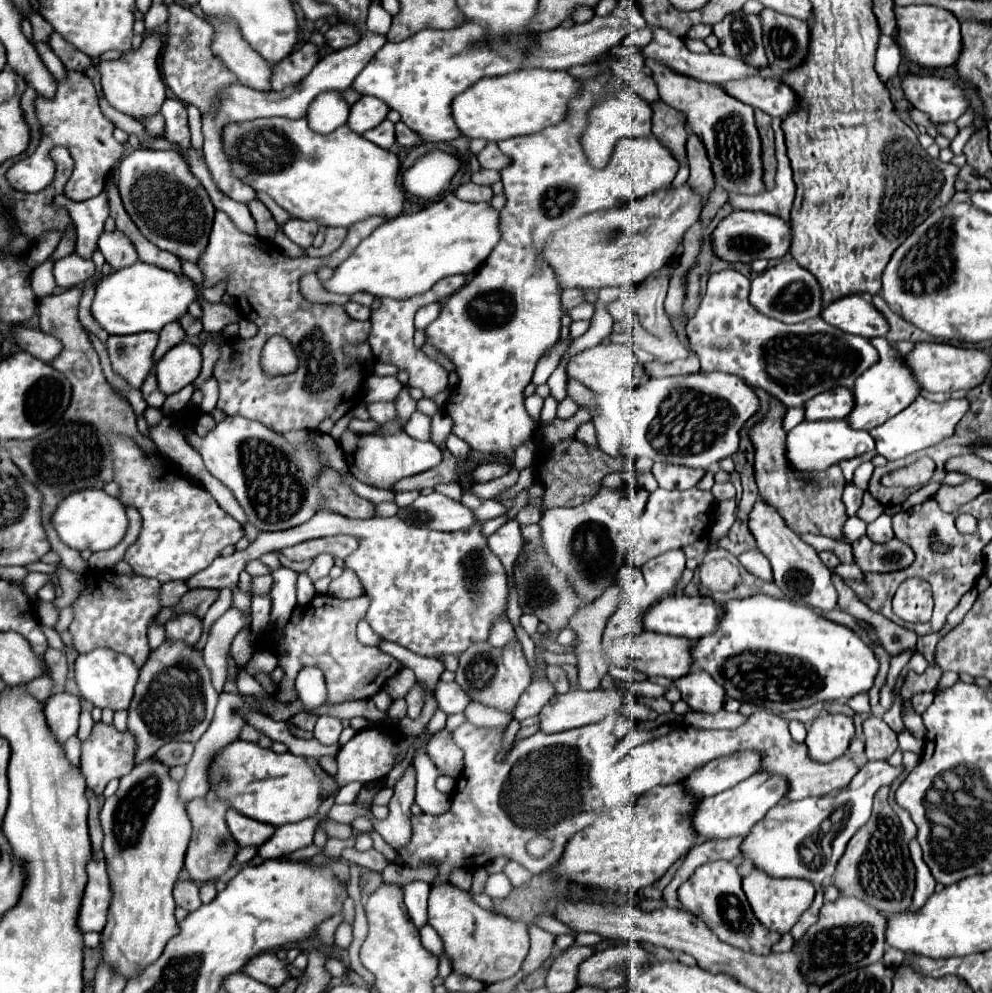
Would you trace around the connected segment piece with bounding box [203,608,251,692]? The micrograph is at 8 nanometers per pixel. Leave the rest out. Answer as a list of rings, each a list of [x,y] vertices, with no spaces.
[[[229,608],[213,626],[209,632],[209,640],[203,648],[203,658],[205,664],[209,666],[213,674],[213,686],[217,692],[223,690],[225,678],[227,678],[227,652],[231,646],[231,640],[237,636],[237,632],[243,626],[251,624],[251,614]]]

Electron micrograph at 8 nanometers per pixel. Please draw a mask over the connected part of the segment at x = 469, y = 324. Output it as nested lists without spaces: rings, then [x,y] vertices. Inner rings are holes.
[[[607,72],[597,76],[595,80],[583,80],[587,88],[581,98],[573,100],[569,118],[561,122],[561,126],[553,126],[549,130],[543,130],[541,134],[529,134],[525,138],[501,140],[497,144],[501,152],[509,158],[509,166],[501,170],[501,180],[507,196],[507,202],[501,210],[501,240],[481,264],[481,268],[473,274],[473,278],[443,302],[437,320],[433,320],[425,328],[425,342],[445,354],[455,364],[455,370],[459,374],[459,384],[451,390],[447,402],[443,404],[443,412],[453,420],[453,434],[463,438],[473,450],[497,456],[499,460],[513,460],[515,450],[525,444],[537,430],[537,422],[525,410],[523,390],[531,382],[537,360],[545,354],[547,348],[551,348],[559,340],[561,288],[553,278],[553,270],[539,256],[545,242],[555,230],[585,214],[619,208],[669,188],[679,170],[679,162],[665,146],[659,144],[655,136],[621,140],[609,164],[601,170],[587,164],[581,148],[581,132],[587,122],[587,110],[599,96],[603,96],[605,86],[609,88],[609,80],[611,78]]]

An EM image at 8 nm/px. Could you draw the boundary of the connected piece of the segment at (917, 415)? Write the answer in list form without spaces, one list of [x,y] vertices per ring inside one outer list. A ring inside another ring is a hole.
[[[917,396],[917,400],[909,408],[905,408],[897,416],[889,418],[885,424],[873,428],[869,434],[873,436],[873,440],[877,444],[877,454],[885,456],[887,460],[899,460],[913,452],[929,448],[929,446],[941,442],[943,438],[947,438],[949,434],[953,434],[957,422],[963,418],[963,414],[967,410],[969,410],[969,402],[965,402],[965,400],[947,400],[943,404],[937,404],[937,402],[929,402],[923,396]]]

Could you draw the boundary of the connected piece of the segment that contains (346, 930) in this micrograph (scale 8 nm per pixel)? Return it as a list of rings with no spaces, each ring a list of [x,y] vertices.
[[[341,923],[335,932],[335,946],[342,950],[348,950],[352,939],[352,926],[346,923]]]

